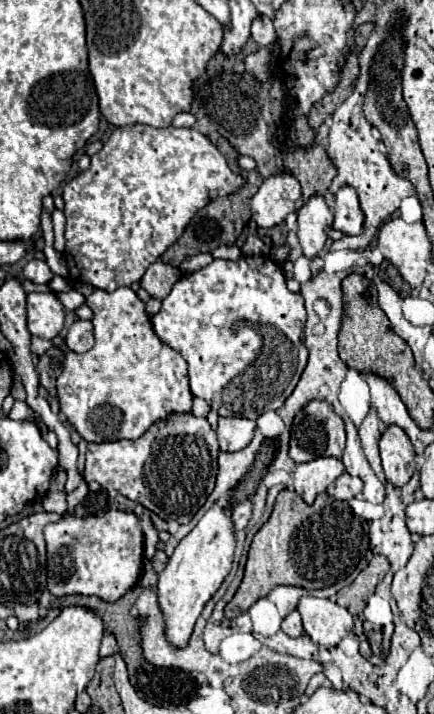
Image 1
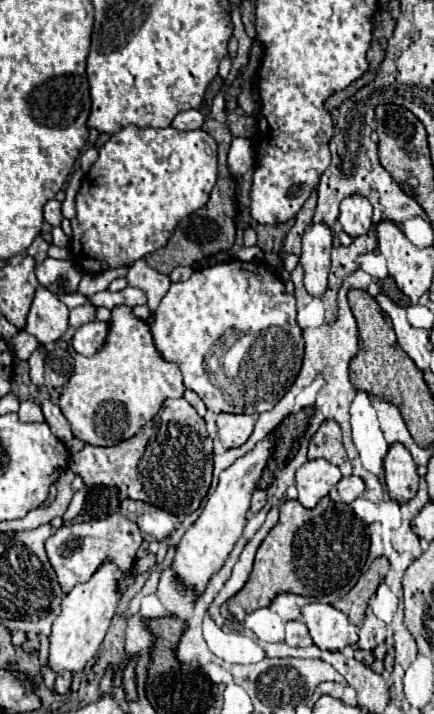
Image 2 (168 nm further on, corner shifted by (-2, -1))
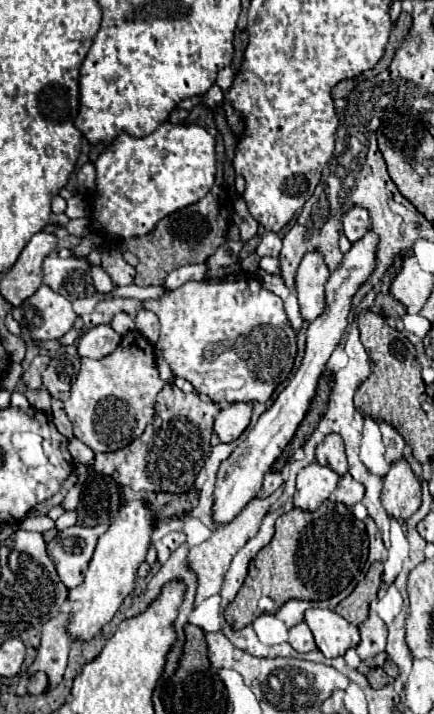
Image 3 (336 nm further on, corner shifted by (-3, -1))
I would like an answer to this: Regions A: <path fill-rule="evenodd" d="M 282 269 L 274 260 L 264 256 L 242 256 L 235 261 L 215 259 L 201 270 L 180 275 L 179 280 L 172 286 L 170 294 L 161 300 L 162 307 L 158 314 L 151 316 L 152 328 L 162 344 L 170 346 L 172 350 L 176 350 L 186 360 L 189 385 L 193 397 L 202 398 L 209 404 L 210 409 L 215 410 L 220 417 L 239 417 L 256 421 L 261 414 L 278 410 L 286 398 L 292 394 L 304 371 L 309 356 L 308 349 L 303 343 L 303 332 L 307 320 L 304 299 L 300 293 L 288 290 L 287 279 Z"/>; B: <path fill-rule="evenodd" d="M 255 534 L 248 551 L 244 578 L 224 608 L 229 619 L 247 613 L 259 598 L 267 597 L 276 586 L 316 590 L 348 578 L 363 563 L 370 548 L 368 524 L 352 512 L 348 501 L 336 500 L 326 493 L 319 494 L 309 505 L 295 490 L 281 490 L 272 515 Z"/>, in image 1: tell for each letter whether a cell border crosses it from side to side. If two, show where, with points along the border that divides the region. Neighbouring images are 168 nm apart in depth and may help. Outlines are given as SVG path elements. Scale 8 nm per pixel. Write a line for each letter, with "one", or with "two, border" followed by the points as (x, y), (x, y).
A: one
B: one

